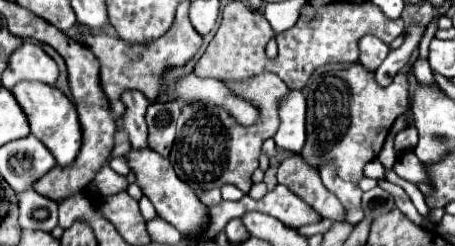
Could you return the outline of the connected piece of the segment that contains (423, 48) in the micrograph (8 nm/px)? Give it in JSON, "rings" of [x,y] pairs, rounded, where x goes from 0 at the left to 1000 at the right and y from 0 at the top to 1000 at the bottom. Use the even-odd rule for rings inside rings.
{"rings":[[[956,69],[952,85],[943,98],[943,110],[938,110],[938,126],[934,126],[934,142],[930,142],[930,159],[925,159],[925,175],[921,183],[921,232],[927,240],[936,240],[943,220],[943,179],[952,150],[956,146],[956,134],[960,130],[960,85],[965,81],[965,69]]]}

